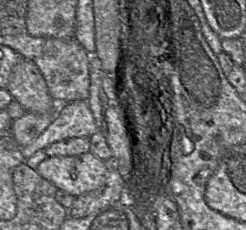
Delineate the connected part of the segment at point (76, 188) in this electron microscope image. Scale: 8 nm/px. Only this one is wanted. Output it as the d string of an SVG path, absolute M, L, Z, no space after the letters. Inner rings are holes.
M91 152L74 156L50 156L36 168L37 173L57 189L75 197L101 186L107 170L108 164Z

